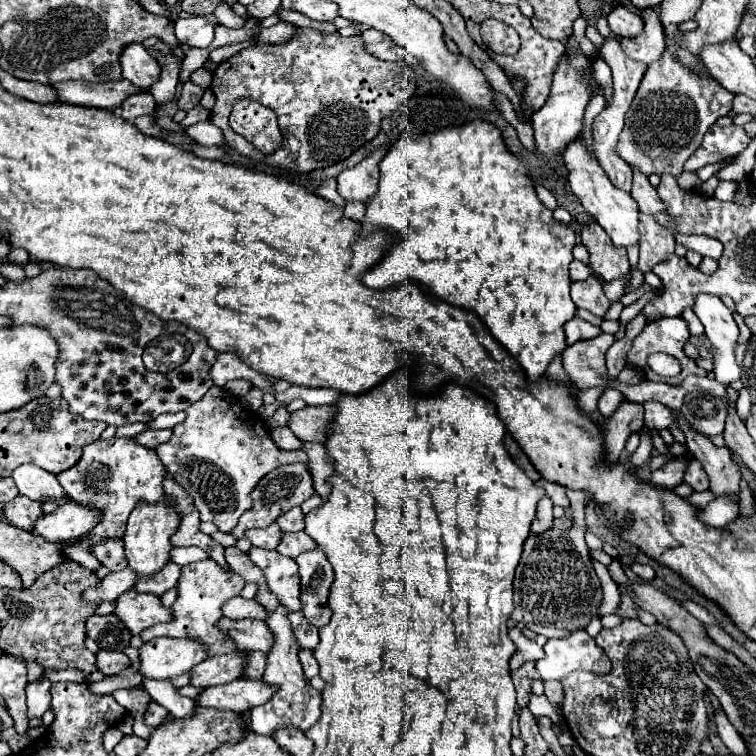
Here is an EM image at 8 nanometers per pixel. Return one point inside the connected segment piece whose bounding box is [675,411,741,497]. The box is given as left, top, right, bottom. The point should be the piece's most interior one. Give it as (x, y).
(723, 476)

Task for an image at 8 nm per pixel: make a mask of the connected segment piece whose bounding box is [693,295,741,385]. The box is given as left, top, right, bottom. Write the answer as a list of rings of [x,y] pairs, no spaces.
[[[699,295],[693,307],[695,315],[705,327],[705,335],[713,351],[713,373],[723,385],[731,385],[741,379],[741,367],[737,365],[735,351],[739,347],[739,329],[731,309],[713,295]]]

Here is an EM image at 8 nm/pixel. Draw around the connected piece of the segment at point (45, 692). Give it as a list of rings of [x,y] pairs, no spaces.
[[[41,677],[35,683],[27,685],[27,717],[43,717],[43,713],[49,709],[51,705],[51,693],[49,693],[51,681]]]

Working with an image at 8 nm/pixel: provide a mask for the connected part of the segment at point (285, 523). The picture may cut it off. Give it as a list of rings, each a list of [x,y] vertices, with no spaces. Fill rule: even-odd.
[[[293,507],[287,513],[283,513],[277,519],[277,525],[281,527],[281,531],[301,531],[301,529],[305,529],[305,515],[303,515],[301,507]]]

